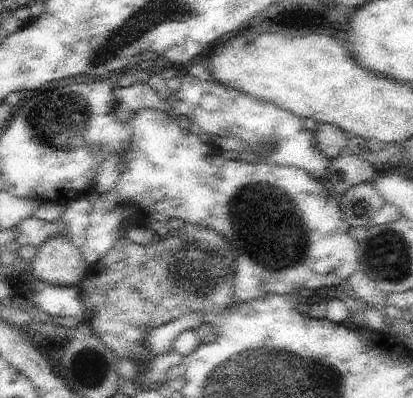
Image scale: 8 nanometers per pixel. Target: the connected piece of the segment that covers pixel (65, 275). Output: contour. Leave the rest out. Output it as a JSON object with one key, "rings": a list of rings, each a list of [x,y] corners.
{"rings":[[[62,234],[44,240],[30,264],[33,276],[52,286],[79,286],[88,267],[80,249]]]}

